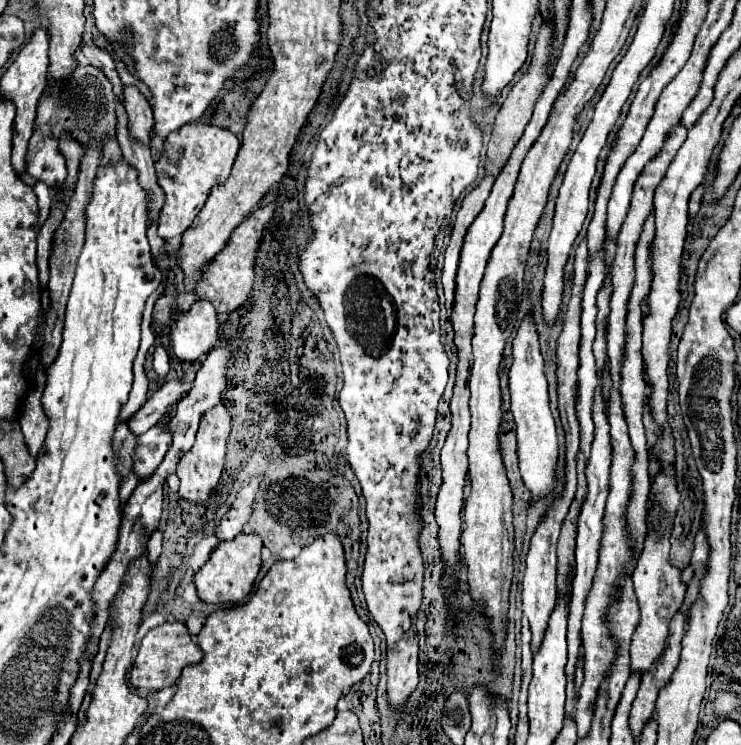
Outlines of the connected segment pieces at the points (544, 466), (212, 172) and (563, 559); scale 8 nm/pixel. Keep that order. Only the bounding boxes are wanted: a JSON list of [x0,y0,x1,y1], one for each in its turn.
[[508,316,558,498],[154,122,240,240],[558,454,588,594]]

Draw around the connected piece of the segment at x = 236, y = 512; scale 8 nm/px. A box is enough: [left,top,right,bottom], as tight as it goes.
[214,476,262,540]

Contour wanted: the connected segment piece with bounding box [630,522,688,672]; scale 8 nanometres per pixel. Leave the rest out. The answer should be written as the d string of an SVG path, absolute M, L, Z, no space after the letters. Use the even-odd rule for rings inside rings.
M666 522L666 526L662 526L660 532L652 532L646 536L646 548L644 548L644 552L638 560L638 566L632 574L634 590L636 590L638 604L640 604L640 622L634 630L632 646L630 646L632 672L634 670L640 670L640 672L650 670L650 666L662 654L664 640L668 636L670 618L674 616L674 612L678 612L678 608L682 606L684 596L686 596L688 586L680 580L680 570L668 562L670 530L672 530L672 522Z

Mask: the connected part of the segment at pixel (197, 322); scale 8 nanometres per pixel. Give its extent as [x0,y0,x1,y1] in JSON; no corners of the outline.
[170,302,218,362]

